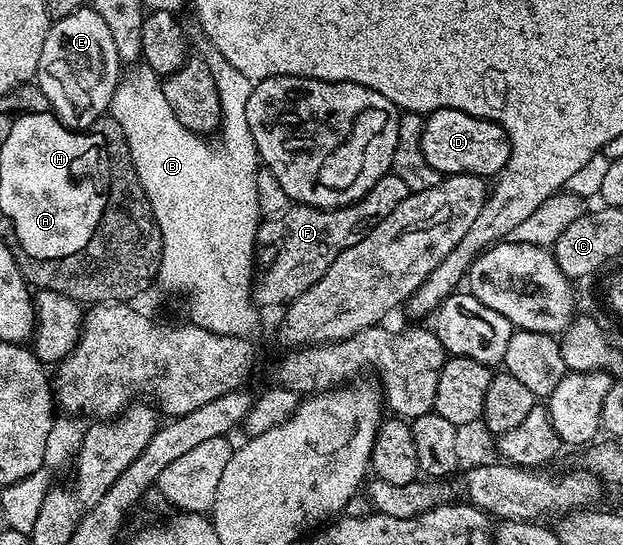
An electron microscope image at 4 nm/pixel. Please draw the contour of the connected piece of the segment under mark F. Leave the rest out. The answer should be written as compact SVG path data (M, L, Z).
M390 173L379 177L379 181L375 181L369 194L364 195L360 201L346 207L319 209L318 207L289 205L282 215L277 215L274 219L266 218L257 228L257 241L261 245L273 243L273 264L262 275L260 272L251 291L252 302L261 309L277 306L280 308L282 305L292 303L307 289L311 289L311 285L315 285L315 281L319 281L319 277L323 277L323 273L327 273L327 269L331 269L331 261L335 261L335 257L339 257L339 253L343 253L343 249L351 249L351 245L363 241L363 237L367 237L369 230L375 225L379 225L379 221L383 221L383 217L387 217L387 213L392 213L402 201L407 201L410 193L407 184L398 175Z

